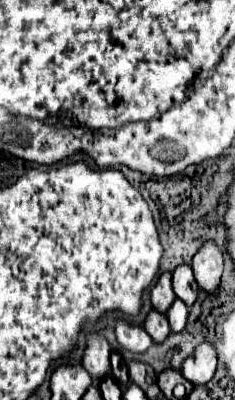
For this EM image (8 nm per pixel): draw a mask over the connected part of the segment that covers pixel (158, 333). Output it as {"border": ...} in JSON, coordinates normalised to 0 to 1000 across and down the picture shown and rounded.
{"border":[[[638,778],[638,788],[621,793],[621,808],[613,808],[613,823],[621,823],[621,833],[647,843],[647,853],[664,863],[698,858],[706,843],[723,838],[723,818],[715,818],[706,793],[672,788],[664,778]]]}

